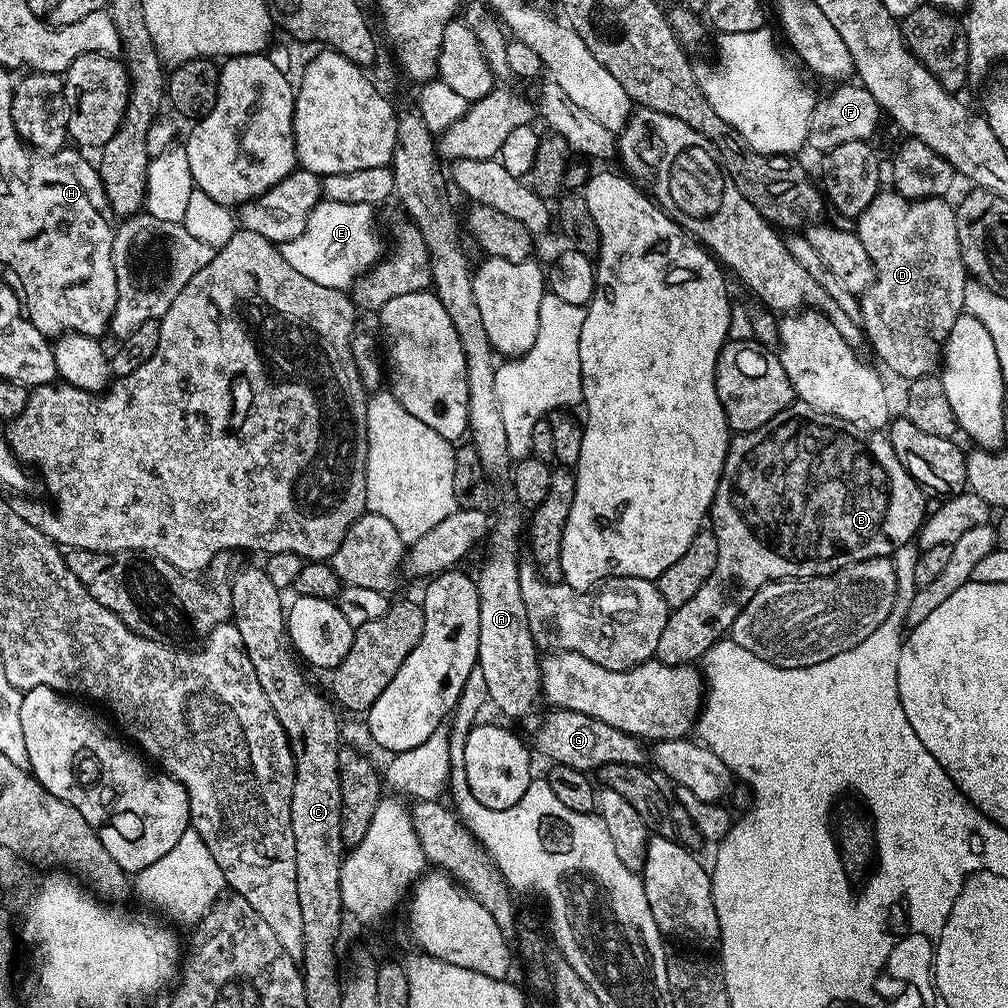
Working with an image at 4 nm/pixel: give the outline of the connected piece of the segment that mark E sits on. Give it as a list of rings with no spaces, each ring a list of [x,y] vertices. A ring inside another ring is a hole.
[[[321,199],[306,222],[306,230],[290,242],[279,245],[282,258],[298,270],[298,274],[330,286],[348,290],[361,276],[372,271],[382,259],[380,236],[376,233],[376,216],[371,204],[351,204]]]

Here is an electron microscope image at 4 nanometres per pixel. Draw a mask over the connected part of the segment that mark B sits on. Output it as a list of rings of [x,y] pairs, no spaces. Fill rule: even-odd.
[[[794,402],[786,410],[782,410],[782,414],[770,418],[770,422],[766,422],[766,426],[758,426],[758,430],[753,432],[733,435],[728,445],[726,462],[720,475],[718,490],[714,494],[710,513],[710,524],[718,538],[718,566],[714,566],[714,574],[710,574],[710,578],[704,583],[702,590],[698,590],[698,594],[694,594],[694,598],[690,598],[690,602],[686,602],[686,606],[669,611],[666,626],[661,628],[658,634],[655,659],[670,666],[695,665],[697,662],[703,661],[708,651],[731,629],[748,599],[764,584],[772,584],[776,580],[802,580],[809,576],[828,576],[831,572],[850,566],[854,562],[862,562],[879,556],[891,557],[897,548],[913,543],[917,539],[920,528],[926,519],[924,496],[926,497],[925,489],[916,483],[916,479],[905,470],[902,462],[898,462],[898,454],[894,454],[887,435],[876,430],[865,430],[848,424],[845,420],[827,416],[799,402]]]

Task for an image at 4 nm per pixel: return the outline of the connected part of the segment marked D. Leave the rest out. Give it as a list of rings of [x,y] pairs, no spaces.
[[[881,190],[876,193],[874,202],[854,220],[856,237],[866,246],[866,254],[870,254],[876,271],[876,279],[860,296],[859,323],[877,358],[894,375],[904,376],[905,381],[931,376],[941,367],[944,340],[964,312],[966,273],[958,246],[956,210],[948,202],[938,196],[931,196],[929,200],[907,200],[895,190]]]

